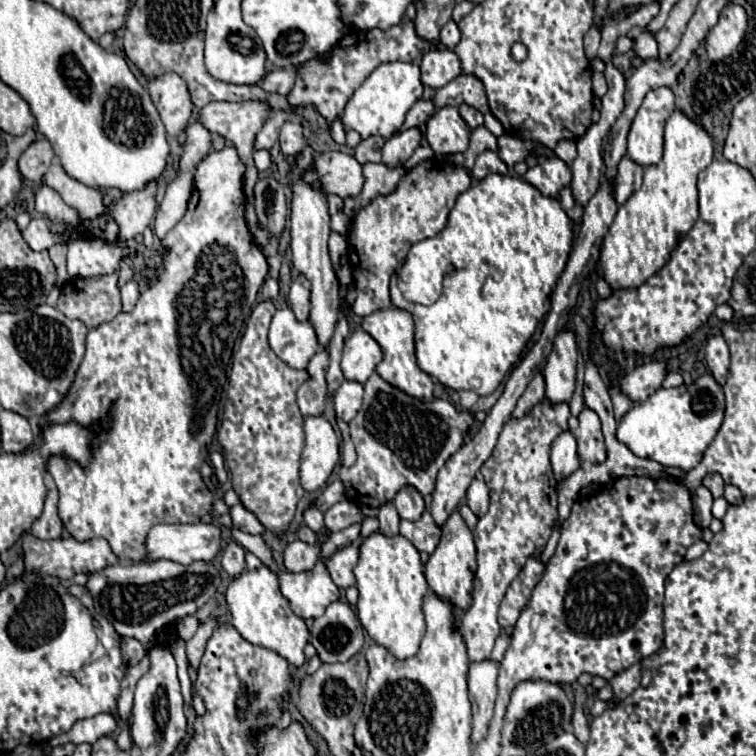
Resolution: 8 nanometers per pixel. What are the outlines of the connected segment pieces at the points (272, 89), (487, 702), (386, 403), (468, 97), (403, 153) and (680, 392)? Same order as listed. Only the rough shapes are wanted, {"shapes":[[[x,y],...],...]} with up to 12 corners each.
{"shapes":[[[299,67],[269,71],[261,87],[267,93],[287,95]],[[499,663],[469,667],[469,699],[477,743],[493,715]],[[373,373],[349,423],[347,499],[431,495],[473,415]],[[461,73],[435,93],[437,107],[489,111],[483,83]],[[417,127],[399,129],[385,139],[383,163],[403,165],[419,147]],[[711,373],[621,419],[637,457],[689,473],[725,411]]]}

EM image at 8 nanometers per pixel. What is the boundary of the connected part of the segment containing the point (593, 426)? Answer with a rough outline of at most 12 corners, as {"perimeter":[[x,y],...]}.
{"perimeter":[[583,409],[573,431],[579,457],[593,465],[605,461],[601,421]]}

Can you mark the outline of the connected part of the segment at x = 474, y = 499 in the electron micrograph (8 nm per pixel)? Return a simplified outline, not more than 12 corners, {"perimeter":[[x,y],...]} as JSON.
{"perimeter":[[481,477],[467,489],[467,505],[481,517],[489,509],[489,489]]}

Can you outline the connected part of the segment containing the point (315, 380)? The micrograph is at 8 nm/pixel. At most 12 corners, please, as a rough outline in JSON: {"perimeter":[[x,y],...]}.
{"perimeter":[[329,351],[309,361],[297,391],[301,415],[321,415],[327,401]]}

